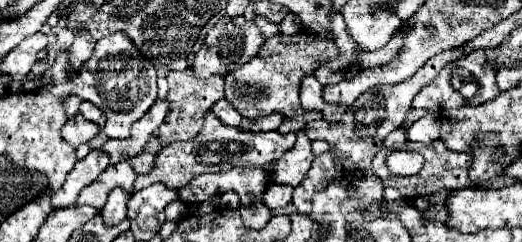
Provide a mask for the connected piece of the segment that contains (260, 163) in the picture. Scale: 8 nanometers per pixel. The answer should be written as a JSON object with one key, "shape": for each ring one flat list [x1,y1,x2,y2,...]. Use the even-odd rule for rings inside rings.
{"shape":[[207,111,203,119,203,127,199,137,191,141,175,141,155,155,153,167,145,175,137,175,135,191,149,187,153,183,163,183,171,189,181,189,189,179,201,173,217,173,217,171,229,171,235,167,265,167,267,163,279,159,287,149,291,149,295,143,295,133,281,135,279,131,259,131,259,133,243,133,237,127,227,127,225,123,219,123,219,117,213,115,213,111]]}

